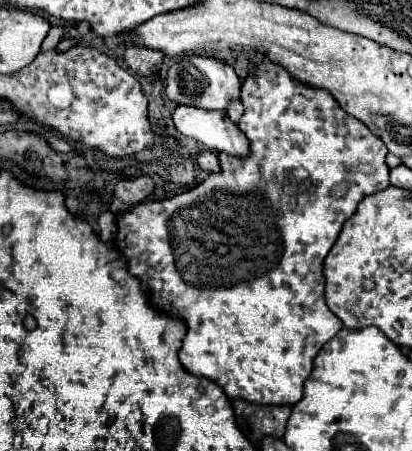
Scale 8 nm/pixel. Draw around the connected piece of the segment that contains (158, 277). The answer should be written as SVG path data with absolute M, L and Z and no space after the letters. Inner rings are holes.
M263 59L263 63L255 69L255 75L247 77L241 87L241 101L245 105L245 113L241 117L239 129L249 137L251 141L251 155L249 157L231 157L227 153L219 153L219 163L221 163L221 173L219 175L209 175L203 183L197 187L175 195L171 199L163 201L151 201L151 203L139 203L133 209L125 211L117 219L117 237L115 237L115 247L121 249L121 253L127 257L129 263L129 275L139 279L147 289L149 289L149 303L175 317L181 319L187 327L187 333L183 337L183 345L179 349L179 361L183 367L193 373L195 377L205 377L217 383L227 397L235 399L245 399L251 403L261 403L261 405L295 405L303 397L303 381L309 377L313 369L313 359L319 353L319 349L339 333L343 327L339 317L331 313L331 309L325 303L323 287L325 287L325 277L323 277L323 259L337 241L337 235L343 227L343 223L355 213L357 205L361 199L369 193L383 191L389 187L389 167L385 163L387 149L379 137L375 137L361 121L345 113L337 101L331 97L329 91L325 89L315 89L309 85L303 85L295 77L291 77L285 69L279 65L273 65L269 59ZM361 165L373 167L371 173L363 173ZM271 195L279 195L279 201L273 201Z

